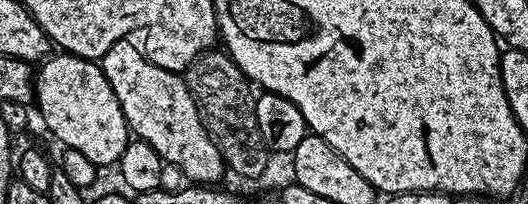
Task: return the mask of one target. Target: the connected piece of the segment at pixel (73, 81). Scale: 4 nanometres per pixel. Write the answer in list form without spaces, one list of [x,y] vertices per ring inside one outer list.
[[[68,53],[55,55],[46,58],[35,75],[35,107],[41,110],[46,129],[61,145],[79,149],[98,168],[120,164],[123,149],[131,141],[131,132],[107,77],[94,60]]]

